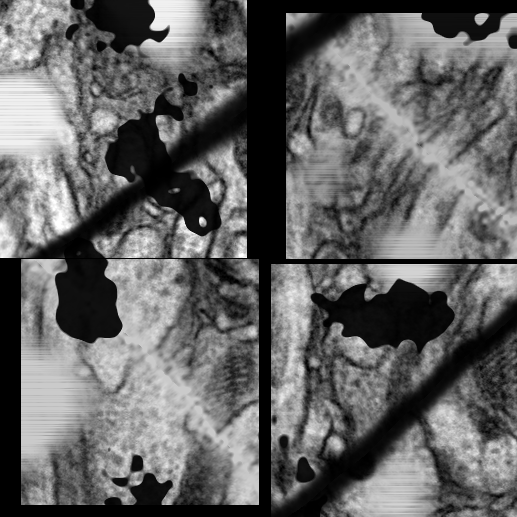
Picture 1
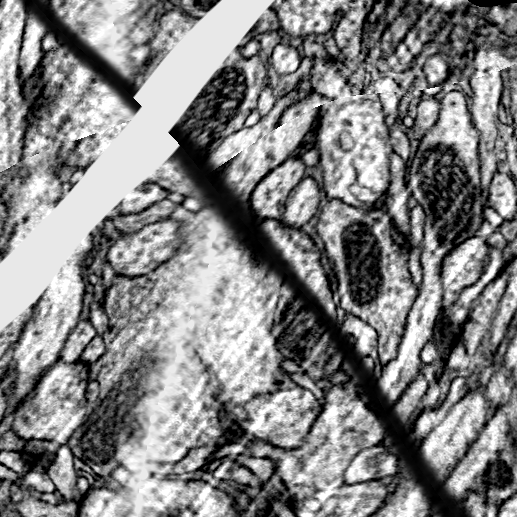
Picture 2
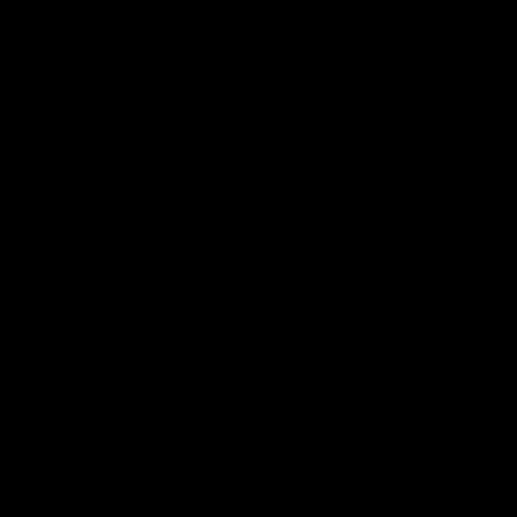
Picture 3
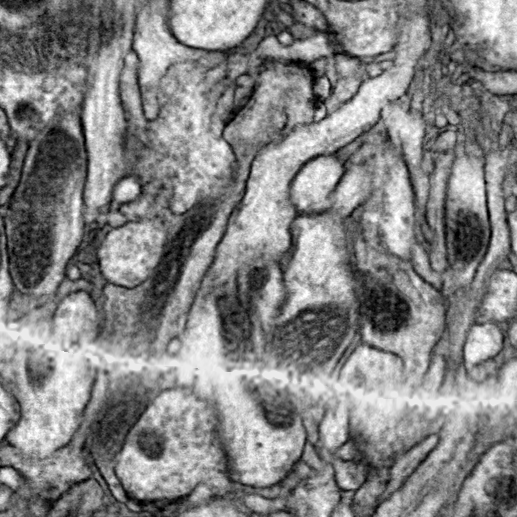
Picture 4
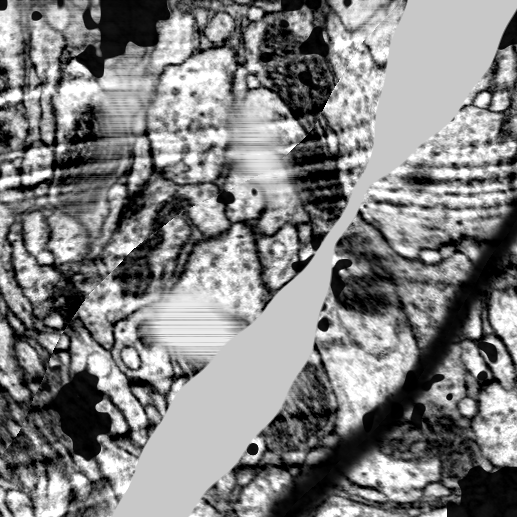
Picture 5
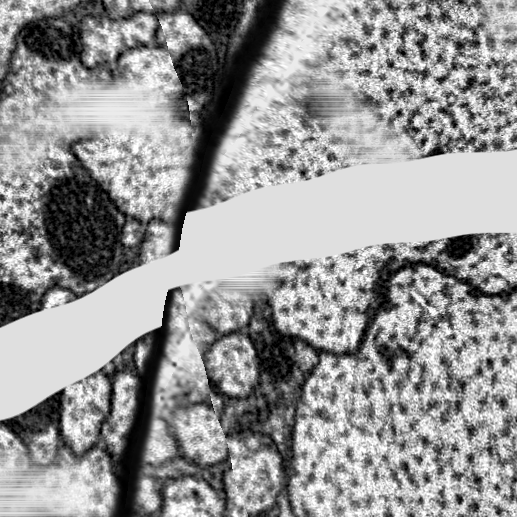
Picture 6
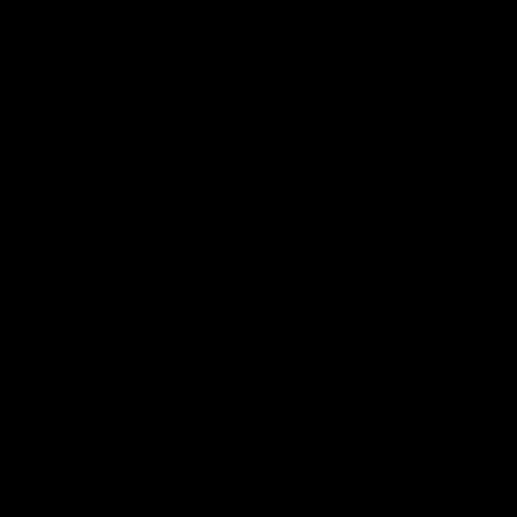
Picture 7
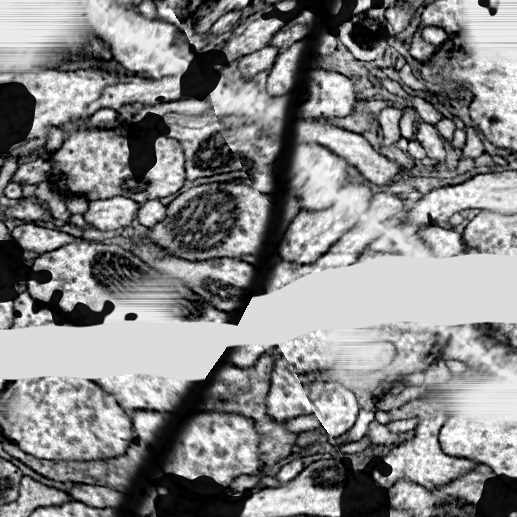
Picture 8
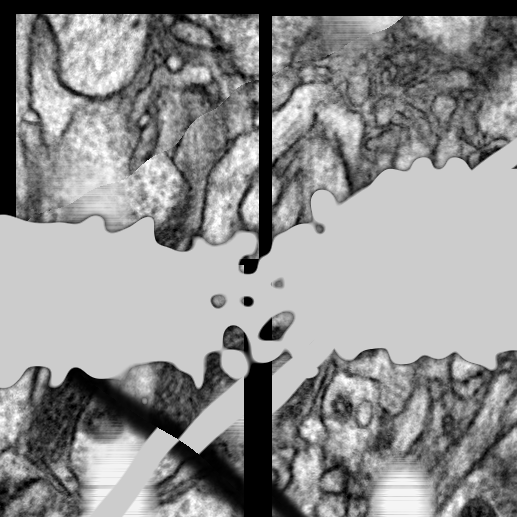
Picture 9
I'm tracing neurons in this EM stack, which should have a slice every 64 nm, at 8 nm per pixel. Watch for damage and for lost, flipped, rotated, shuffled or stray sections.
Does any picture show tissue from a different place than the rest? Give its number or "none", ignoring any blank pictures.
6

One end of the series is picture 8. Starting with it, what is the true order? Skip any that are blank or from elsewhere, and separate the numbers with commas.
8, 4, 9, 1, 2, 5

